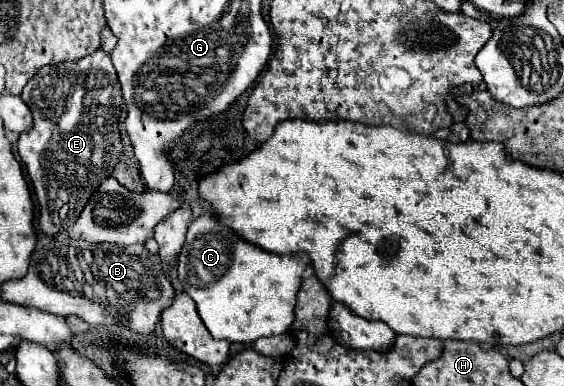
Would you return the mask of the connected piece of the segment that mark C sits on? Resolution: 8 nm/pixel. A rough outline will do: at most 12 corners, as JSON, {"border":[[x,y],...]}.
{"border":[[192,221],[178,279],[214,339],[288,333],[308,253]]}

